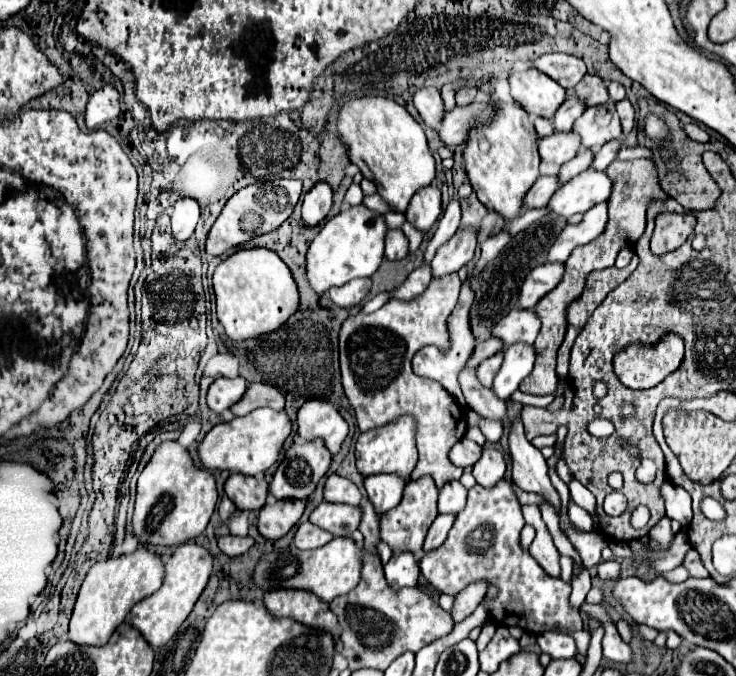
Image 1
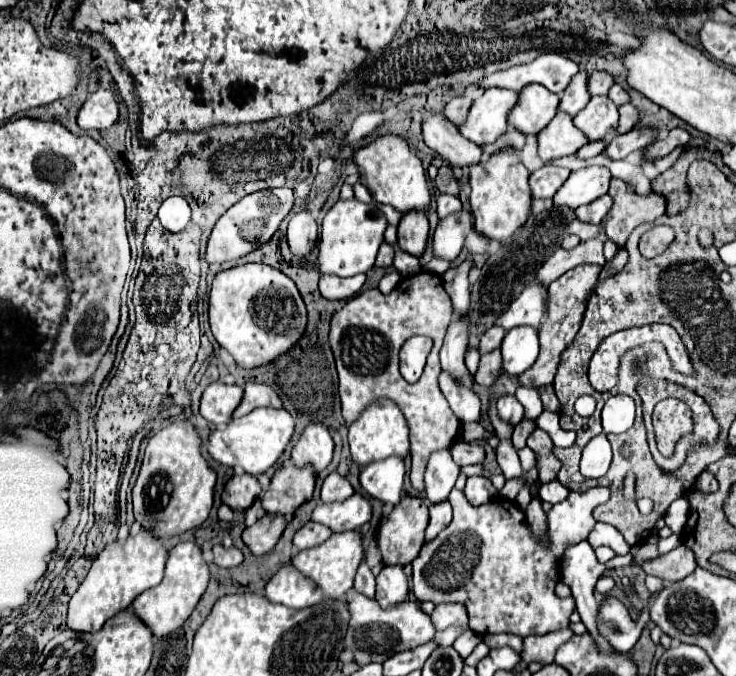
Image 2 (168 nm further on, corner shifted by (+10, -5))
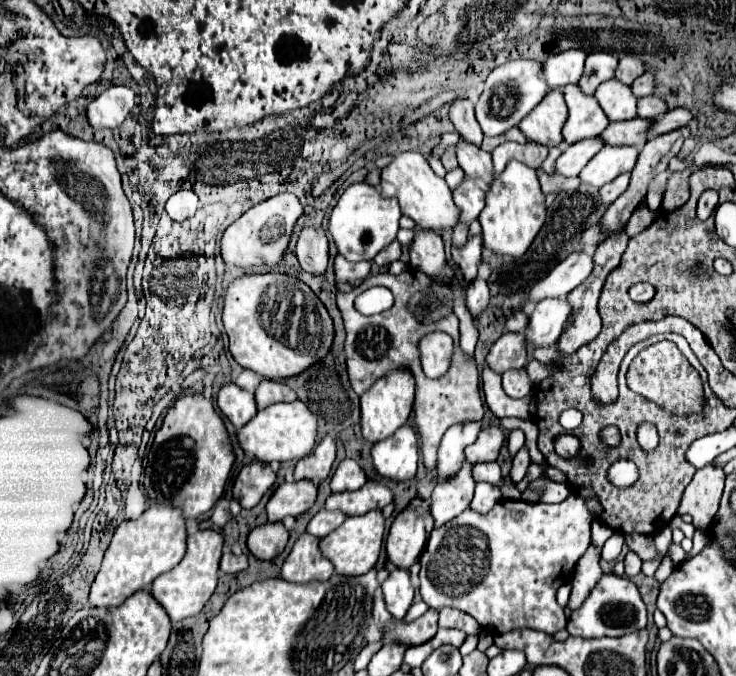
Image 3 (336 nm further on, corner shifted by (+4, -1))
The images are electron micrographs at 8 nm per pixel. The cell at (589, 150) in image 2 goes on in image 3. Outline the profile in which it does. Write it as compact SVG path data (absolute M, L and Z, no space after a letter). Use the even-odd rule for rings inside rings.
M629 119L629 121L611 121L603 131L605 145L613 143L627 143L635 147L643 147L649 139L649 129L655 119Z

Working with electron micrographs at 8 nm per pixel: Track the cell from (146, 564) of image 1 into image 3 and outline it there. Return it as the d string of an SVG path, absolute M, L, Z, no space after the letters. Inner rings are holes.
M163 503L151 505L141 517L123 521L117 527L111 545L105 551L101 569L91 585L89 603L95 607L121 605L135 591L149 587L155 581L155 577L171 571L183 559L185 551L187 551L187 529L181 509Z

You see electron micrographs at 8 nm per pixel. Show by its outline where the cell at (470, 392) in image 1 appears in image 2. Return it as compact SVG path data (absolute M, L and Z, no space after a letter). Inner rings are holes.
M455 319L449 325L445 335L445 343L441 347L441 369L447 371L461 387L473 391L473 377L463 363L463 355L469 345L469 329L467 319Z

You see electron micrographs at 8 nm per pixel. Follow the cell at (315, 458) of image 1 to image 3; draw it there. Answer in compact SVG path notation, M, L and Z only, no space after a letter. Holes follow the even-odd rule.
M285 481L267 501L269 521L283 521L287 515L297 517L305 513L317 497L317 487L311 481Z

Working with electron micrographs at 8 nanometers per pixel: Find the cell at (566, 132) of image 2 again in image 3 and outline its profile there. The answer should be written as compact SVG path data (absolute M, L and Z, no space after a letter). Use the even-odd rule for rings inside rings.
M567 85L563 89L563 95L569 107L569 119L563 127L565 143L575 143L579 139L595 137L605 131L609 119L593 95L579 91L579 85Z

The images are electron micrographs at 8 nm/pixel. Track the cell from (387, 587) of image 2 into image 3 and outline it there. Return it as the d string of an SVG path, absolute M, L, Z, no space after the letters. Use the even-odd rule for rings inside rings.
M395 569L381 587L387 611L393 615L393 619L403 619L413 603L413 587L409 581L409 573L405 569Z

